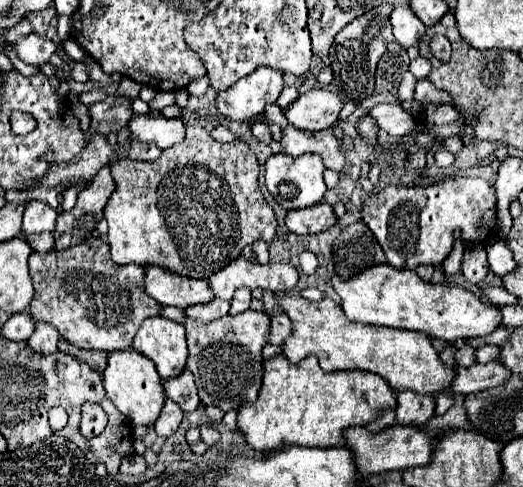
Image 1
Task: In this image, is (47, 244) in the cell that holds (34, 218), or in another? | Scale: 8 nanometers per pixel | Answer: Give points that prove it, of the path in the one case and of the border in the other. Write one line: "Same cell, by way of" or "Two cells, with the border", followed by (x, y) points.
Two cells, with the border (24, 237), (28, 236), (29, 234), (41, 232), (53, 233)

